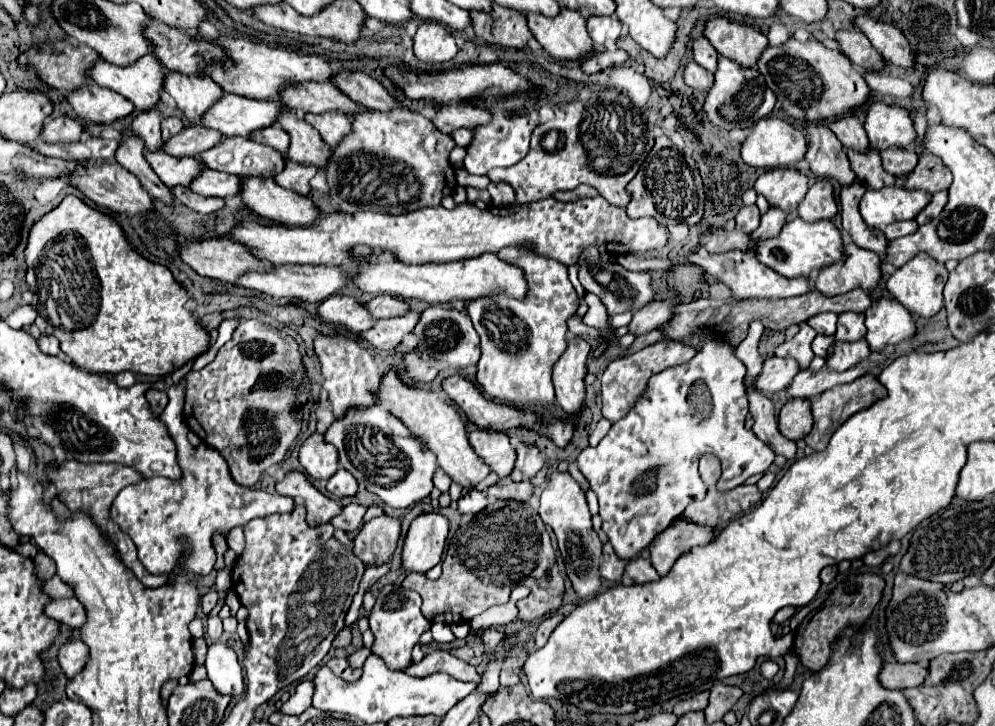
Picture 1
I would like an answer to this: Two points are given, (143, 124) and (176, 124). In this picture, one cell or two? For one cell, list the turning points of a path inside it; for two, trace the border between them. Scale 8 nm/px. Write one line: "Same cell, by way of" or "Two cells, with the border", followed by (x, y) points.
Two cells, with the border (162, 117), (160, 125), (162, 130), (162, 139), (164, 140), (164, 143)

